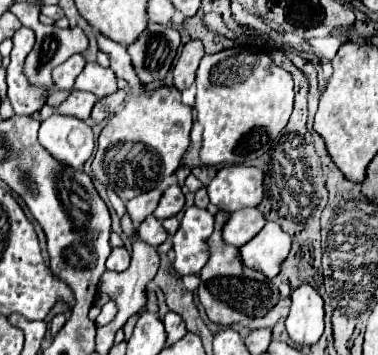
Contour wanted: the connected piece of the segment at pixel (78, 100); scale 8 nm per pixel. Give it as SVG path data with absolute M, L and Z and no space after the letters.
M72 89L70 95L68 95L68 99L58 107L58 113L72 115L72 117L78 117L78 119L86 121L90 117L90 111L92 111L92 107L94 107L96 101L98 101L98 97L94 93Z

